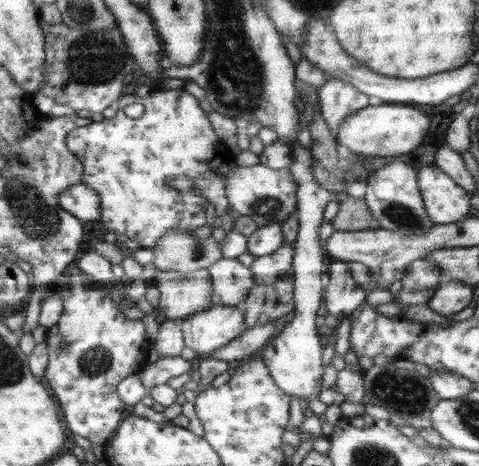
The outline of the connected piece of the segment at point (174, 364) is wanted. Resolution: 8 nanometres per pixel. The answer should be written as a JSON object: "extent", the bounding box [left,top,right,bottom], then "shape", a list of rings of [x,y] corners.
{"extent":[137,355,194,390],"shape":[[[179,355],[176,357],[160,357],[154,363],[147,363],[137,375],[142,386],[150,390],[154,385],[166,384],[170,378],[176,378],[176,376],[180,376],[184,372],[192,372],[194,369],[194,362],[188,362]]]}

